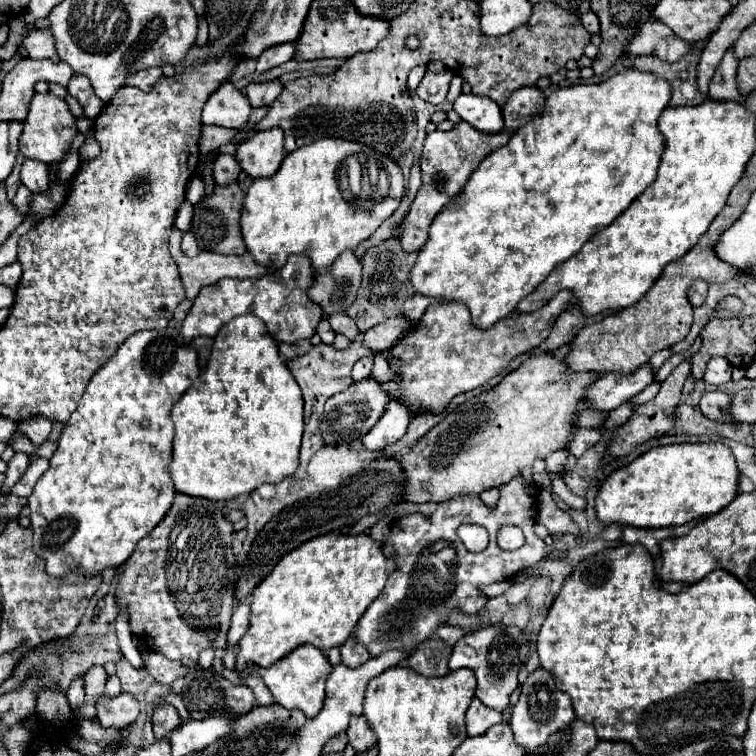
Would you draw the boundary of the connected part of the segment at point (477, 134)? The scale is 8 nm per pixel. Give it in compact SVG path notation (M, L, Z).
M465 121L453 125L451 131L433 131L425 139L425 147L421 153L421 187L411 203L411 211L401 223L401 243L405 251L419 251L427 241L427 231L433 217L441 211L445 203L449 203L461 187L467 183L469 175L479 167L479 163L495 149L507 145L511 139L509 131L499 133L483 133L471 127Z

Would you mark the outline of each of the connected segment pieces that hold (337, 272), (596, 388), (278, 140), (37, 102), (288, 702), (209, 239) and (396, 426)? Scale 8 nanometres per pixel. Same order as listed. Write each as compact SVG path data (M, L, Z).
M345 251L333 263L329 273L315 275L315 283L309 289L309 297L323 305L325 317L331 313L345 311L359 289L361 283L361 263L353 251Z
M645 363L635 373L629 375L605 373L587 389L587 399L593 401L595 407L601 411L613 411L623 401L629 401L637 393L641 393L651 381L653 381L651 363Z
M273 127L267 131L257 131L249 141L241 143L235 153L241 169L253 179L271 177L277 173L277 167L287 155L283 137L283 131L279 127Z
M53 93L47 95L35 95L31 105L29 105L29 115L25 119L25 127L19 139L19 149L27 159L37 159L43 161L47 165L51 163L59 163L63 161L69 151L73 149L73 139L77 137L77 125L75 125L75 117L69 111L67 103L59 97L55 97Z
M297 647L295 651L291 651L291 655L285 655L283 659L279 659L279 663L271 667L255 665L255 671L263 679L263 683L269 687L275 701L283 705L285 709L299 709L307 717L315 717L319 709L323 707L325 679L327 679L327 671L331 671L331 665L317 647Z
M237 183L215 185L213 193L203 195L203 199L195 205L195 215L189 229L195 235L199 249L215 251L221 255L241 255L247 251L243 247L243 237L239 231L239 211L243 207L243 197L245 193Z
M391 401L375 427L363 437L363 447L369 451L383 451L387 445L401 439L411 421L411 413L401 403Z

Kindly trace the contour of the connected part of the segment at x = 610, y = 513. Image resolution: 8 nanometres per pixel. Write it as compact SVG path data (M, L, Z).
M723 443L653 447L603 481L595 499L595 513L605 525L619 523L649 529L683 525L727 507L737 495L737 477L731 449Z

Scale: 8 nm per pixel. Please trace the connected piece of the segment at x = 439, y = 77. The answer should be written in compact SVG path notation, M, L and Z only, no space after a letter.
M443 71L443 73L425 73L423 81L419 83L419 87L415 89L415 93L423 99L429 101L433 105L439 105L445 101L447 91L449 91L449 83L451 83L453 71Z

